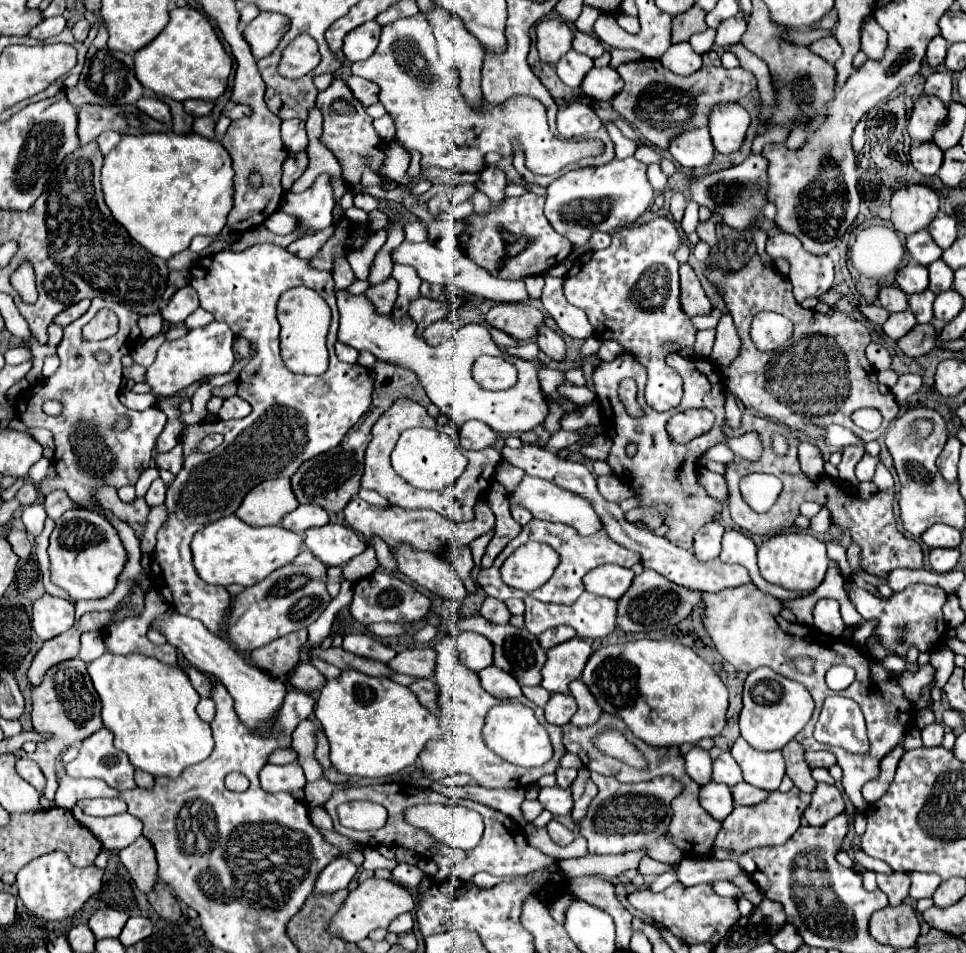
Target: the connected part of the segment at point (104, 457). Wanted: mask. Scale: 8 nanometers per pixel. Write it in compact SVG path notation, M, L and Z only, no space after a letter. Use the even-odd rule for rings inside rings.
M94 298L88 312L64 328L64 338L60 342L60 358L62 358L60 368L40 384L24 390L20 400L16 402L16 414L28 428L48 428L54 436L58 478L40 484L44 496L48 496L52 490L62 488L74 502L90 508L92 504L98 504L96 498L92 496L92 490L98 488L98 484L110 484L114 488L128 484L134 486L140 474L150 466L156 438L160 436L166 424L166 414L156 406L144 412L136 412L120 402L120 376L122 376L120 358L136 348L138 338L140 328L136 312L124 308L122 304ZM100 308L110 308L116 312L120 322L118 332L102 342L84 342L82 326L90 322ZM98 350L110 350L110 362L106 364L106 368L102 368L102 362L96 360ZM46 400L62 402L60 416L42 416L42 404ZM116 412L124 412L132 420L132 428L128 428L128 432L112 432L112 428L108 428ZM92 438L96 440L94 444L84 444Z

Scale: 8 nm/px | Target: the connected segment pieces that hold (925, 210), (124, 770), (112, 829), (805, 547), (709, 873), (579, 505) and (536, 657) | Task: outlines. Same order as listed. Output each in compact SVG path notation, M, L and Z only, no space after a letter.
M922 184L902 186L894 192L892 200L892 224L898 232L910 236L928 224L938 214L938 196L932 188Z
M100 728L82 742L78 756L66 764L66 774L100 778L120 792L136 788L134 766L128 756L114 746L114 736L108 728Z
M74 806L72 812L76 820L84 824L102 842L106 850L122 850L142 834L140 820L128 812L106 816L106 818L86 816L78 806Z
M776 534L762 542L758 548L758 568L760 576L776 586L786 590L816 590L824 580L824 574L830 566L830 558L826 554L826 546L822 540L812 534Z
M682 858L680 868L678 868L678 882L682 882L684 886L712 884L716 880L730 880L730 878L740 876L740 874L742 874L742 868L732 858L728 858L728 860Z
M524 476L522 482L518 484L518 488L512 494L508 494L508 502L510 502L510 506L514 506L514 504L524 506L538 520L568 524L568 526L576 528L582 536L596 534L602 528L602 522L600 522L596 510L592 508L592 504L586 498L582 498L582 496L576 498L576 494L572 494L572 492L568 492L568 490L552 484L552 482L536 478L536 476Z
M470 616L460 620L460 630L470 630L486 636L494 644L494 666L512 674L520 682L520 686L538 686L542 682L540 670L546 662L546 650L538 644L538 638L530 634L526 628L514 628L510 624L500 626L484 620L482 616Z

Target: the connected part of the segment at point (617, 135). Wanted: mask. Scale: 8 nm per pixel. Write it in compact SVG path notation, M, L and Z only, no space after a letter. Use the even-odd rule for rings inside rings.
M612 122L606 124L606 130L608 130L608 134L610 134L612 142L614 142L616 158L628 158L628 156L632 156L636 152L636 142L630 140L630 138L626 138Z

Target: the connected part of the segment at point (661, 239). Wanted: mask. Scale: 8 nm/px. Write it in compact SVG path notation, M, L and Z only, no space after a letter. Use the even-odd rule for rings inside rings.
M656 216L642 226L618 228L608 248L582 254L564 280L566 300L586 312L588 322L596 330L596 338L618 340L626 352L634 354L648 368L645 400L660 412L680 404L682 396L680 374L664 362L674 350L664 348L664 342L676 340L680 348L692 348L696 336L696 328L682 312L678 300L678 260L674 258L678 248L680 236L676 224Z

